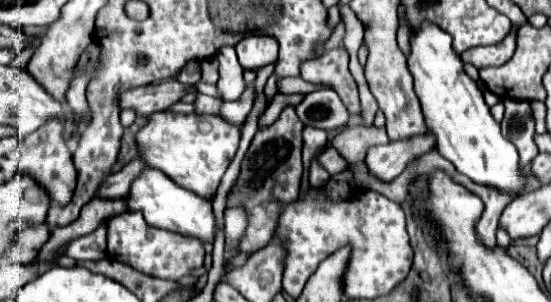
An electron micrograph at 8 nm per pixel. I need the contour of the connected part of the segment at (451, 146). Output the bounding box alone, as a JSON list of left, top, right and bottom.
[406,22,528,194]

